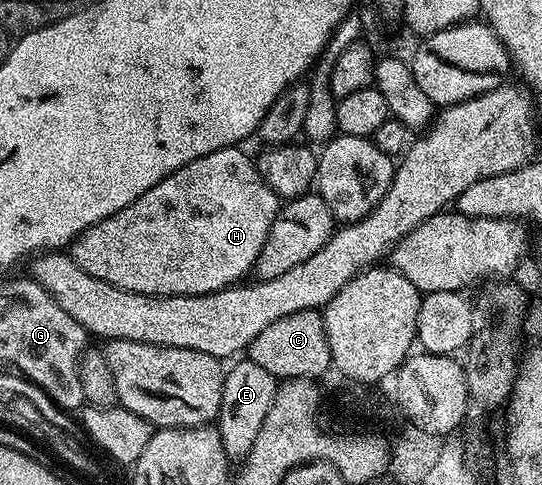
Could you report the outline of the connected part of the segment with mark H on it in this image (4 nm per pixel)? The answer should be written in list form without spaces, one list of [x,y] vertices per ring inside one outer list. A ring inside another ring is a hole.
[[[240,146],[224,147],[215,153],[207,153],[207,157],[199,157],[187,165],[183,165],[174,175],[169,175],[159,185],[147,189],[131,205],[127,205],[119,213],[91,225],[88,229],[77,236],[71,244],[71,254],[74,261],[81,266],[91,277],[99,277],[99,281],[107,281],[112,287],[122,287],[135,293],[144,295],[206,295],[212,291],[222,291],[225,287],[240,284],[246,278],[245,274],[252,272],[256,265],[260,250],[263,249],[267,239],[268,230],[276,221],[279,212],[279,197],[267,184],[265,176],[257,169],[256,162],[241,152]]]

